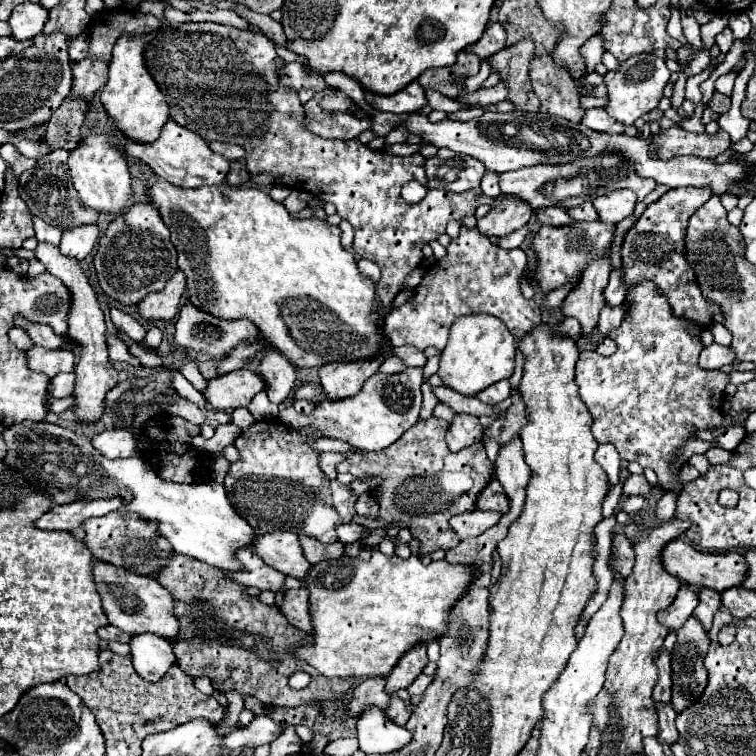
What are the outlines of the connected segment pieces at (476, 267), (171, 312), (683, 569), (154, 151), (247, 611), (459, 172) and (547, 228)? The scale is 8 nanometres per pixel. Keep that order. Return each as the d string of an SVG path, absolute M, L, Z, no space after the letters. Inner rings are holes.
M462 227L460 235L446 247L446 257L438 261L430 273L414 289L414 299L396 307L386 315L384 327L392 347L414 345L418 351L426 347L436 347L442 351L446 347L452 323L462 315L488 313L504 321L516 339L522 339L528 331L540 325L542 311L534 301L526 301L520 291L520 277L504 271L526 269L526 253L522 249L502 249L492 245L488 237L480 235L478 229ZM456 271L462 275L456 279Z
M176 271L166 287L158 293L150 293L146 299L140 301L138 305L138 313L142 315L142 319L174 319L180 311L180 299L186 291L186 273L184 271Z
M672 539L662 549L662 565L670 575L678 577L682 583L694 585L694 587L710 587L714 591L724 591L728 587L736 587L738 583L742 583L742 575L746 571L746 563L742 563L740 553L736 553L736 551L732 551L732 553L702 553L682 539Z
M172 119L162 127L160 137L154 143L140 143L140 141L132 141L128 139L122 131L114 129L114 135L118 139L118 145L132 157L140 159L142 163L146 163L156 175L160 175L162 179L174 183L174 185L182 185L182 187L202 187L202 185L220 185L226 179L226 171L230 161L224 159L222 155L210 151L208 143L200 137L194 135L192 131L186 131L182 125L174 123Z
M180 553L168 557L168 565L154 579L174 599L180 631L170 639L170 645L178 667L186 675L204 675L216 691L238 691L242 697L252 695L268 707L318 705L324 717L332 717L344 707L344 697L354 679L326 679L312 669L310 675L314 681L306 689L296 691L288 685L288 677L304 667L300 659L292 657L292 649L302 645L302 641L310 641L310 635L290 625L276 605L264 605L256 597L250 597L244 585L230 581L216 567Z
M438 149L436 157L426 159L428 187L456 193L480 187L480 179L486 167L478 159L458 153L454 153L452 157L444 157L442 153L444 149Z
M574 221L572 225L564 227L552 227L552 225L542 225L540 231L532 239L532 249L536 253L536 275L534 281L542 293L554 291L558 287L568 285L570 281L576 281L576 285L582 279L584 269L600 259L612 243L614 235L614 225L604 225L600 221L594 223L584 223L584 221Z

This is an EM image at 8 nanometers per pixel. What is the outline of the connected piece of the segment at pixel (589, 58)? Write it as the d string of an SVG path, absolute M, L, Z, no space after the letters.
M592 37L590 41L584 43L584 47L580 49L584 61L586 61L586 73L592 73L594 67L600 63L602 55L604 55L604 47L602 47L602 39L600 37Z

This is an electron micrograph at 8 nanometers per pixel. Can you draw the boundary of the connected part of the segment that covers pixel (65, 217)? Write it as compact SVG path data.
M56 149L50 155L38 159L36 167L24 171L18 177L18 181L20 181L18 191L20 191L22 199L26 201L28 209L32 211L32 215L40 217L48 225L54 225L60 229L70 229L70 227L78 227L82 223L96 223L98 221L98 213L94 209L88 209L82 205L74 185L70 183L68 151L66 149Z

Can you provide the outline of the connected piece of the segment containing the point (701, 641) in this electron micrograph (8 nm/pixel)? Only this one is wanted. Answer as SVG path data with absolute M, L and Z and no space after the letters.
M690 617L678 631L678 641L672 649L672 707L682 711L706 687L704 657L708 651L706 629L698 619Z

